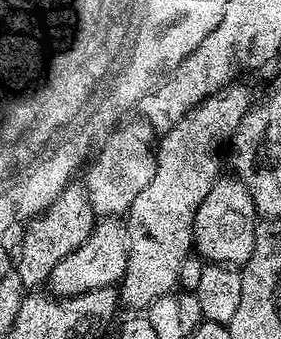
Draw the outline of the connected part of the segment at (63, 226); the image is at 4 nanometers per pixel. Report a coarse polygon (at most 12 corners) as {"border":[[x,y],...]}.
{"border":[[67,186],[31,218],[16,273],[41,286],[38,261],[61,258],[94,230],[85,188]]}

